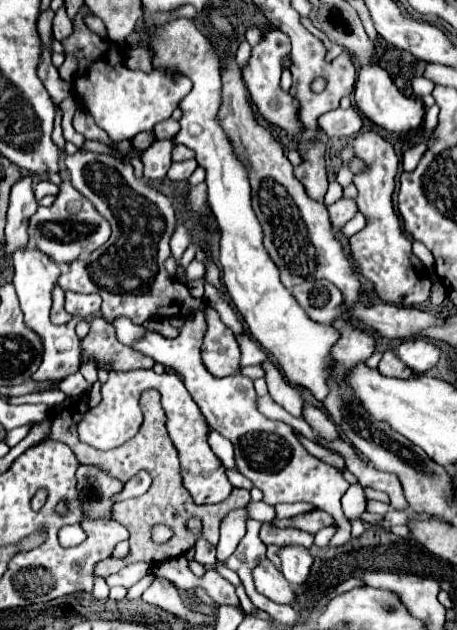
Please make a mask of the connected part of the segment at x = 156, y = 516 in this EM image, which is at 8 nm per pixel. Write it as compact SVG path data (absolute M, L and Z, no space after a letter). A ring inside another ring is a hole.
M156 389L144 391L142 399L140 399L140 407L144 413L144 423L140 427L140 431L136 433L134 439L126 441L122 447L116 447L112 451L98 451L94 447L88 447L84 443L80 443L78 439L78 419L82 419L88 411L90 411L90 399L88 395L82 397L74 397L68 401L66 409L60 409L60 405L56 405L56 409L52 409L50 415L50 433L46 437L46 441L62 441L66 443L72 453L78 457L80 463L94 463L96 467L102 467L102 471L106 471L108 475L114 475L118 479L122 479L122 483L126 483L132 475L136 475L138 471L148 471L152 477L152 485L148 489L148 493L144 493L138 499L132 501L124 501L124 503L116 503L112 507L112 519L120 521L122 525L128 527L130 531L130 551L126 557L118 559L118 557L108 557L104 561L100 561L94 567L94 575L96 577L108 577L116 571L120 571L122 567L130 565L130 563L160 563L166 557L180 557L186 553L186 549L194 547L198 541L198 535L192 533L186 523L192 517L198 517L202 521L202 531L200 535L210 541L212 545L218 543L218 523L222 519L222 515L226 515L232 509L238 509L242 505L250 503L250 491L246 489L234 489L232 495L228 499L224 499L218 505L196 505L194 499L190 497L188 489L182 483L182 475L180 475L180 461L178 461L178 451L166 431L166 413L162 411L162 403L160 403L160 395ZM154 525L168 525L172 529L172 537L166 543L154 543L152 541L152 527Z

